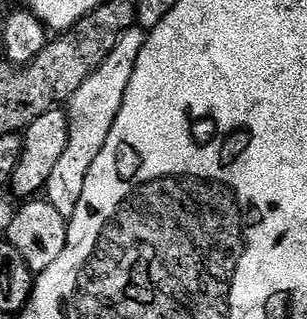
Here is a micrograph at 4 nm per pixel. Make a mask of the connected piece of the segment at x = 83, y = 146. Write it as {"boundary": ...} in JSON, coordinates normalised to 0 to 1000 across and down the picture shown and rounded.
{"boundary":[[[440,78],[414,91],[378,129],[378,154],[352,166],[352,179],[306,219],[235,292],[212,339],[221,379],[221,448],[208,455],[208,480],[195,505],[182,505],[182,530],[156,555],[143,589],[147,621],[192,658],[218,693],[244,665],[248,636],[274,599],[274,567],[287,555],[287,530],[300,530],[300,505],[326,492],[326,467],[339,467],[339,442],[352,442],[352,417],[365,417],[365,392],[391,354],[391,329],[404,329],[404,292],[417,279],[417,254],[430,254],[430,229],[443,216],[443,191],[456,154],[469,154],[479,100]]]}

